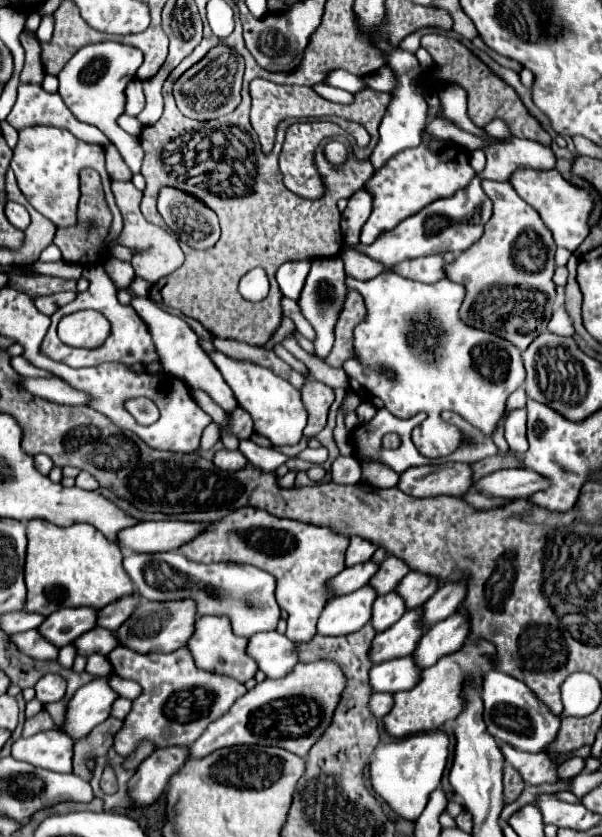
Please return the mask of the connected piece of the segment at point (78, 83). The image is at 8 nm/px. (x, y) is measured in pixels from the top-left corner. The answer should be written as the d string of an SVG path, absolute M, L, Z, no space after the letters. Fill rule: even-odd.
M97 42L81 48L57 74L59 94L67 104L67 108L81 122L97 126L119 148L123 160L127 162L133 174L137 174L141 168L143 150L139 138L119 128L117 118L125 112L125 88L135 78L135 72L141 66L141 62L143 62L143 52L139 48L125 46L119 42Z

